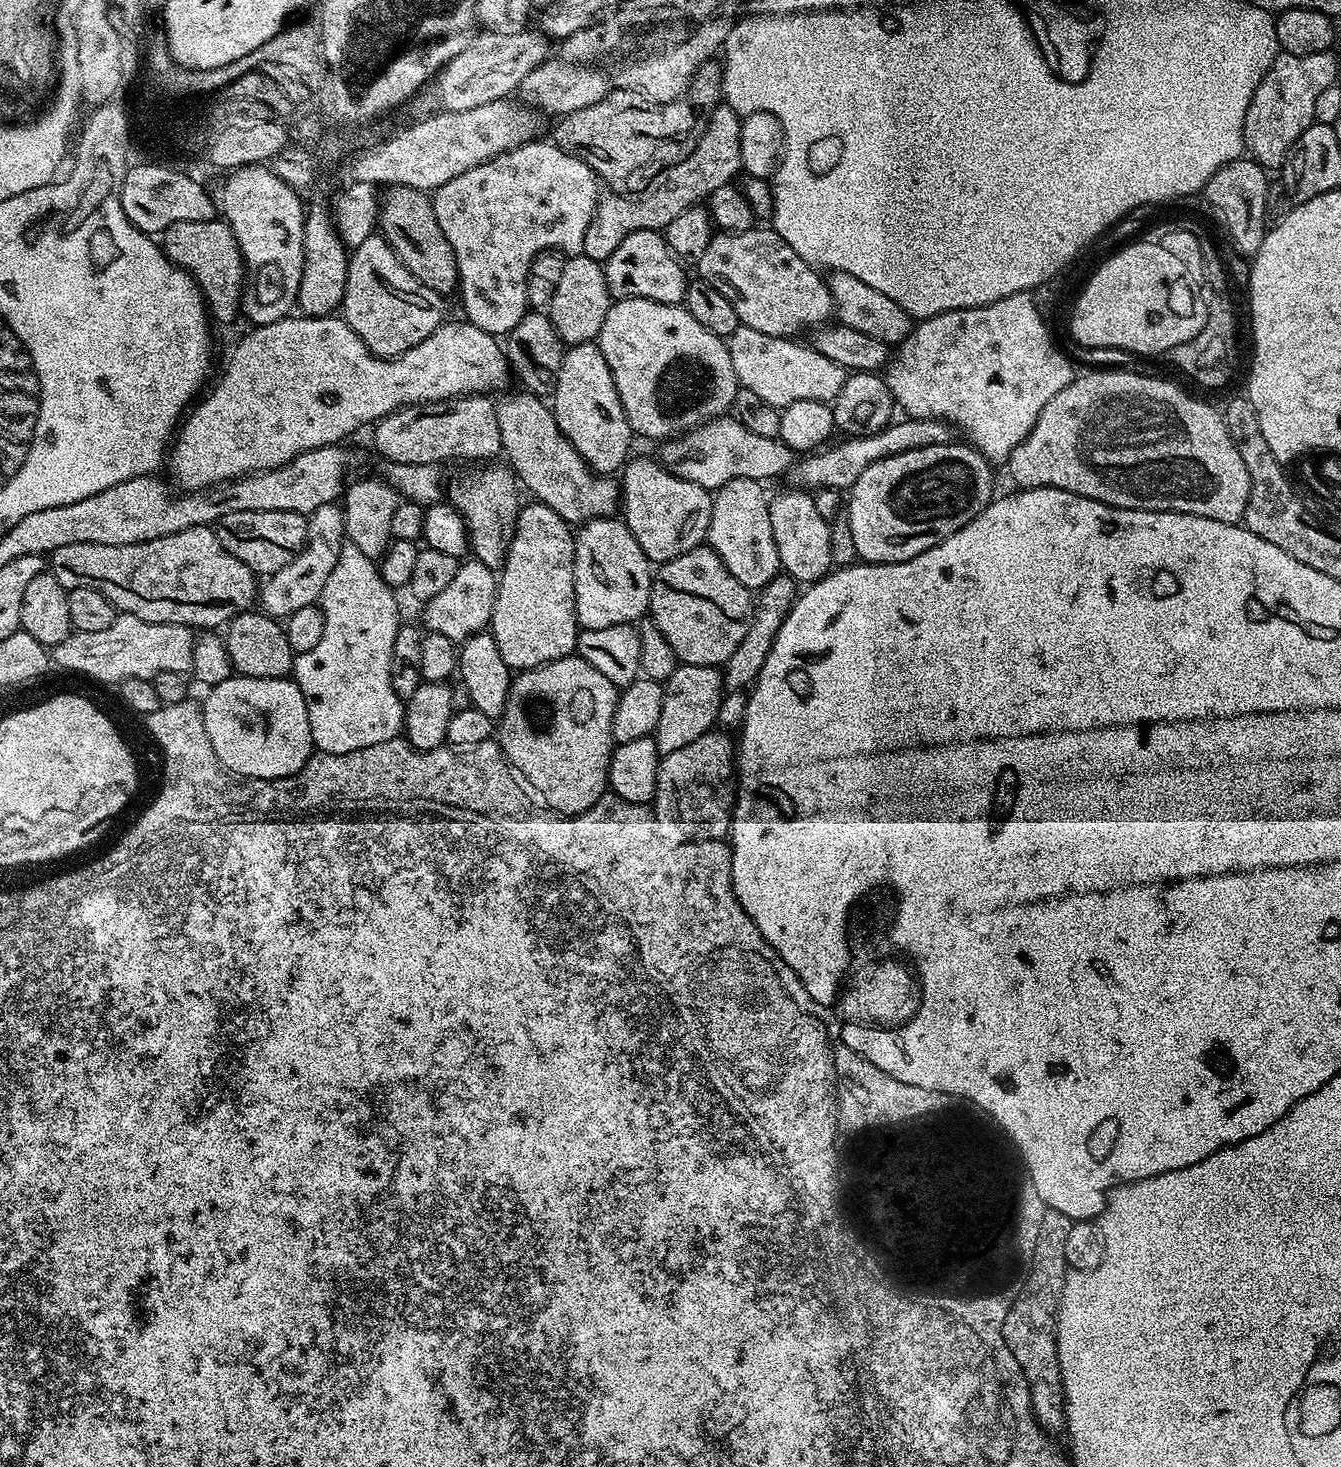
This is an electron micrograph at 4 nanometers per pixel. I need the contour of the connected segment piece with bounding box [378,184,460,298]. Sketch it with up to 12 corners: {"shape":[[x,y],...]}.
{"shape":[[391,185],[378,232],[441,298],[457,291],[458,262],[429,193]]}

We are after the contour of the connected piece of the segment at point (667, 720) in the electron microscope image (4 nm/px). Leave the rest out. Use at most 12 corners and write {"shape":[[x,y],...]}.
{"shape":[[680,664],[654,733],[662,754],[713,731],[719,667]]}

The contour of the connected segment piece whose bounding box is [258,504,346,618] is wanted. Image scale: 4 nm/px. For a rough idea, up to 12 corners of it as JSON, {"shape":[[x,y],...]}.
{"shape":[[318,506],[304,551],[259,585],[273,618],[319,601],[340,545],[344,513]]}

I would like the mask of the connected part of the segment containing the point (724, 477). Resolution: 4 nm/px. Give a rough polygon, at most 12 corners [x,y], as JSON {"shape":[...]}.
{"shape":[[728,414],[663,441],[669,472],[709,490],[794,464]]}

